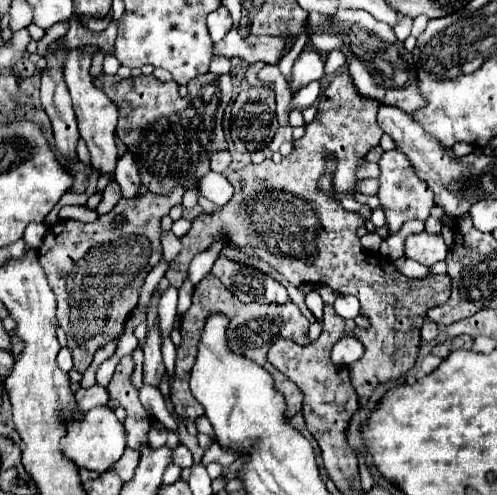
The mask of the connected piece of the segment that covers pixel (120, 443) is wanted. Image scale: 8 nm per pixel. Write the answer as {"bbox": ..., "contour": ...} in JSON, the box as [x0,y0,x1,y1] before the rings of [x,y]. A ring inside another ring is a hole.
{"bbox":[61,405,127,473],"contour":[[[107,405],[93,407],[79,421],[69,421],[67,435],[61,439],[63,453],[69,461],[73,461],[77,467],[85,467],[85,469],[91,469],[97,473],[107,471],[123,455],[125,443],[127,443],[125,425],[115,417],[113,409]]]}

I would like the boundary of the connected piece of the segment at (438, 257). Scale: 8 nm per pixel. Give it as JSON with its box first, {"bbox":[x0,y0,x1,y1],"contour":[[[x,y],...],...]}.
{"bbox":[405,231,447,267],"contour":[[[427,231],[409,235],[405,241],[405,257],[415,259],[419,263],[425,263],[427,267],[445,261],[447,257],[447,245],[441,235],[431,235]]]}

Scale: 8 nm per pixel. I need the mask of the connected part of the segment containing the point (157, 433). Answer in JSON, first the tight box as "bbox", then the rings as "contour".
{"bbox":[149,423,167,447],"contour":[[[157,423],[151,425],[151,431],[149,431],[149,447],[163,447],[167,441],[167,435],[161,431],[161,427]]]}

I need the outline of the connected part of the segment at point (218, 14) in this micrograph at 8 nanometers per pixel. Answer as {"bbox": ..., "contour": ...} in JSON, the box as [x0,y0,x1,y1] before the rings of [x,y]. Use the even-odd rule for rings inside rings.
{"bbox":[207,7,231,43],"contour":[[[219,7],[217,11],[213,11],[213,13],[209,13],[209,17],[207,17],[207,27],[209,27],[209,35],[211,35],[211,39],[213,39],[213,43],[217,43],[217,41],[221,41],[223,39],[223,35],[231,29],[231,13],[229,13],[229,9],[227,7]]]}

